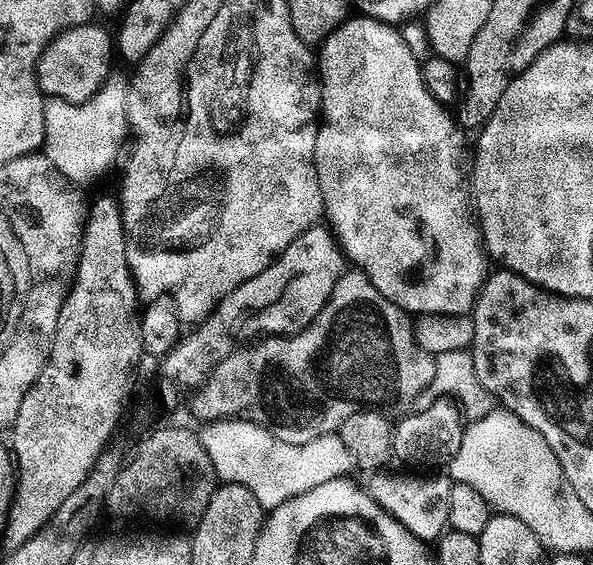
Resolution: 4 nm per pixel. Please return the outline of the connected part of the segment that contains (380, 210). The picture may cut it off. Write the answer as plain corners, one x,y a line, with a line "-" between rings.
369,17
347,18
345,23
339,23
334,28
331,35
327,35
320,44
320,50
316,55
316,70
318,78
322,85
322,110
320,112
320,122
318,124
318,136
316,137
316,153
314,154
314,164
316,165
316,173
318,174
318,184
320,185
320,193
322,194
322,210
324,212
325,222
328,224
333,236
338,241
339,248
347,260
357,270
362,271
372,281
372,285
376,285
376,289
380,289
380,293
384,293
384,297
388,297
388,301
392,301
397,307
402,308
407,313
413,313
415,316
420,315
465,315
474,306
474,302
478,300
478,290
485,283
488,274
488,256
486,254
486,244
482,240
482,228
476,218
475,208
472,206
472,191
468,186
468,151
466,155
466,135
467,132
460,126
457,118
448,112
447,104
442,103
437,97
426,88
424,77
422,76
422,63
420,59
414,56
412,48
406,44
406,39
401,35
397,26
382,23
379,19
371,19

